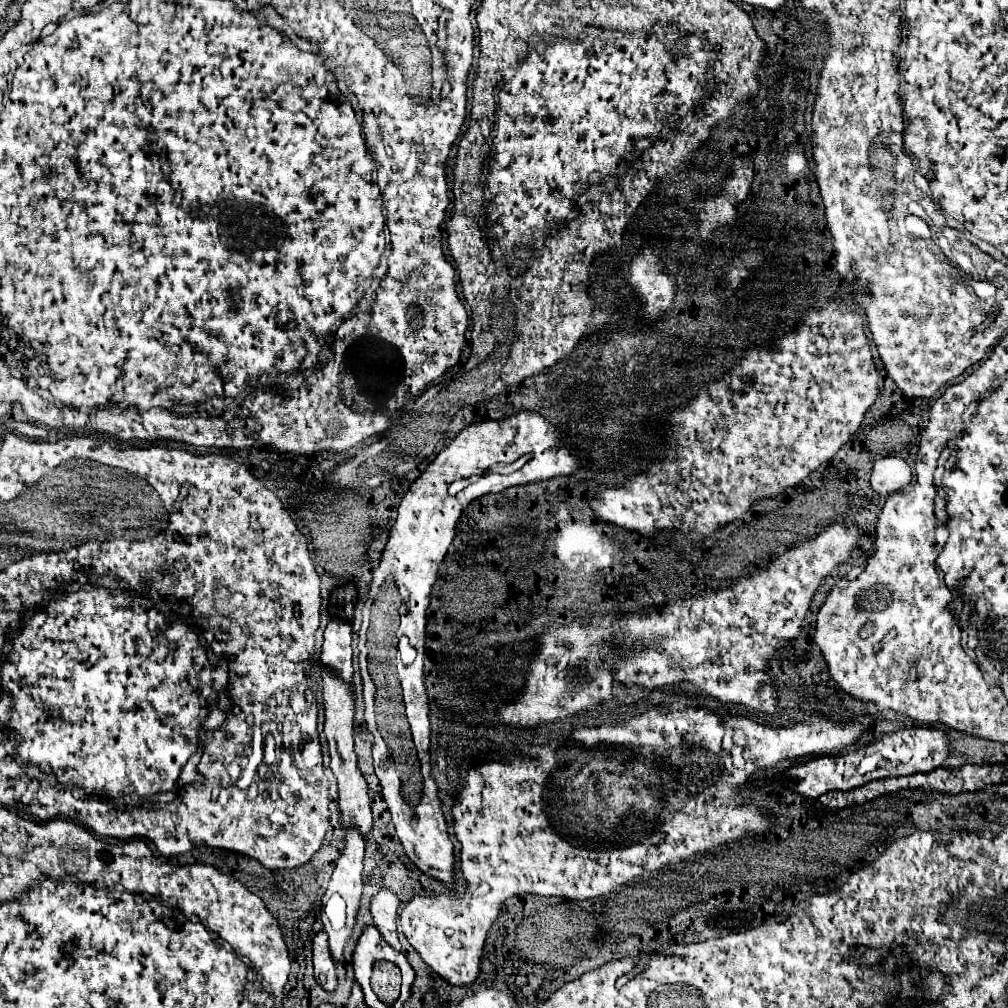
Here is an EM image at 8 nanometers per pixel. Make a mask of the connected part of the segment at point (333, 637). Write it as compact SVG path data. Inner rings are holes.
M329 621L323 633L325 641L321 647L321 661L333 669L341 679L351 683L351 623L347 621Z

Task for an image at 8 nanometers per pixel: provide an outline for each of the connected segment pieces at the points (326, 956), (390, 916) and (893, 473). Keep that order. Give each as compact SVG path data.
M319 931L313 937L313 965L315 965L315 979L321 983L321 987L325 991L333 991L337 985L337 973L335 973L335 961L329 953L325 931Z
M381 887L373 897L371 897L371 917L373 923L377 925L377 929L381 931L383 939L393 947L393 949L401 949L399 939L397 939L397 927L395 927L395 919L397 919L397 911L399 911L399 899L397 895L389 889L389 887Z
M883 457L875 463L871 473L871 487L879 495L891 495L911 483L911 467L901 457Z

